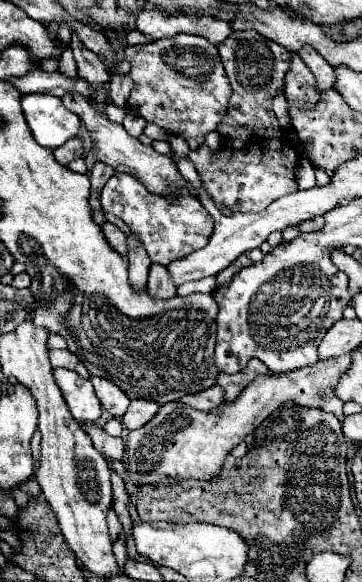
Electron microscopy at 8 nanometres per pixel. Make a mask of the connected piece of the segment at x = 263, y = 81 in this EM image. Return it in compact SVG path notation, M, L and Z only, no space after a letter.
M255 30L233 32L219 46L219 54L233 90L229 110L217 130L225 144L217 152L203 144L189 152L189 160L195 164L203 188L217 208L227 206L231 212L263 212L277 198L297 192L295 168L299 154L289 146L291 140L279 128L271 108L273 96L279 92L279 86L283 88L291 58L285 48L261 38Z

